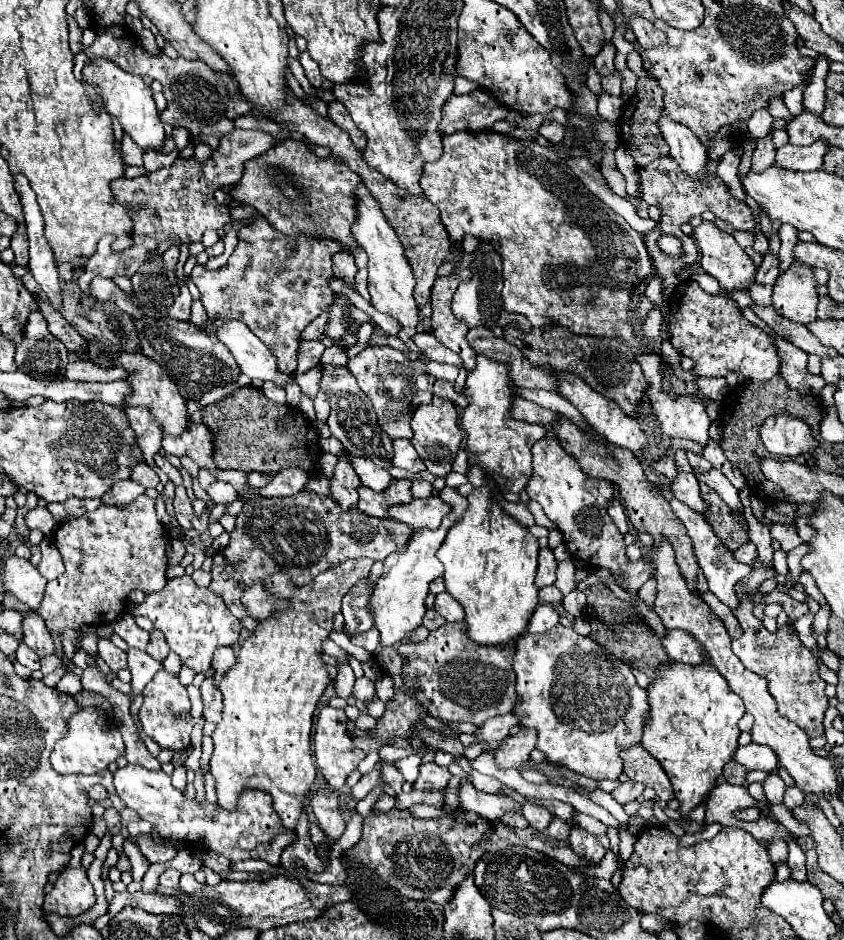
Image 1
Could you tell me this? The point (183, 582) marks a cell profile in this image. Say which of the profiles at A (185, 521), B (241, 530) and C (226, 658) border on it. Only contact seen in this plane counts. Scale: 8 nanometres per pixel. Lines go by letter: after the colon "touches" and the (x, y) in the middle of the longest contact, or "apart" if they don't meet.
A: apart
B: touches (224, 602)
C: touches (218, 647)

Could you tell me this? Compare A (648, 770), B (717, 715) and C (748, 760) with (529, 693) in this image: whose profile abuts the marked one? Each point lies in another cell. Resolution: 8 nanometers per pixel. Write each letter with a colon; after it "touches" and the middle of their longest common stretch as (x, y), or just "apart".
A: touches (620, 756)
B: touches (646, 717)
C: apart

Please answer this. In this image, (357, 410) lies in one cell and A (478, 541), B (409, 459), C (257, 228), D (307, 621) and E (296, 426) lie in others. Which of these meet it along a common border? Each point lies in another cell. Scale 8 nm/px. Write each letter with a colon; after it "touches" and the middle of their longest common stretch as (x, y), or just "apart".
A: apart
B: touches (393, 453)
C: apart
D: apart
E: apart

